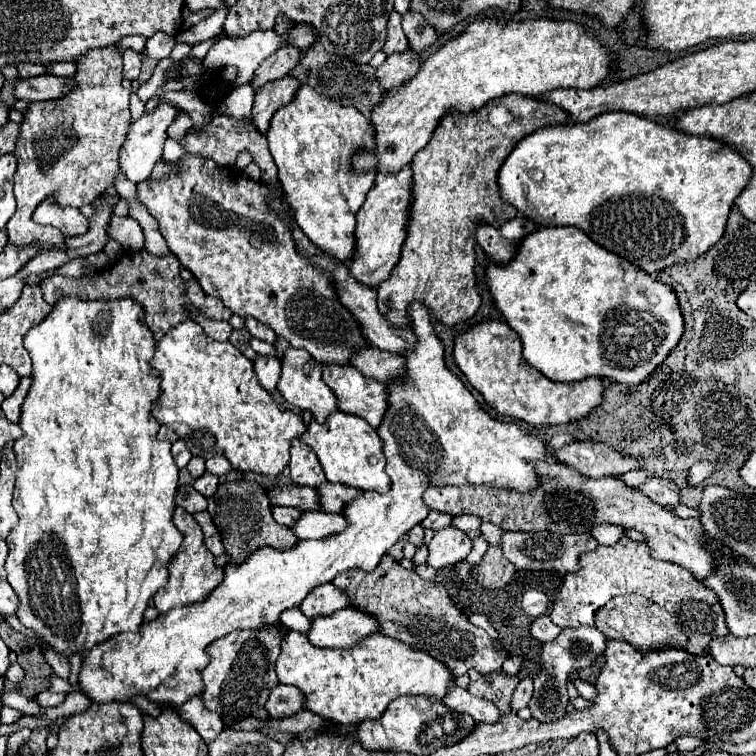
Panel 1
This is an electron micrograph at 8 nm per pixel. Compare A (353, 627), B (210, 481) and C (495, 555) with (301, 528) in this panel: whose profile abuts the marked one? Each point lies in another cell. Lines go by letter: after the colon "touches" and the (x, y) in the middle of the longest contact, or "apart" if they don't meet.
A: apart
B: apart
C: apart

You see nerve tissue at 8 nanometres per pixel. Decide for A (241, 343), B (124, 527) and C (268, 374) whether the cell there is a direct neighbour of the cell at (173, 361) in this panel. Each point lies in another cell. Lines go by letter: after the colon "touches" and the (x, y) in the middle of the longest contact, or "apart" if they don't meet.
A: touches (240, 351)
B: touches (159, 384)
C: touches (257, 378)

